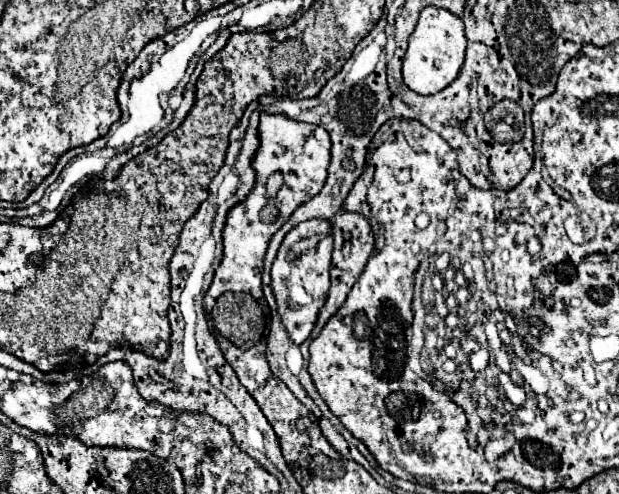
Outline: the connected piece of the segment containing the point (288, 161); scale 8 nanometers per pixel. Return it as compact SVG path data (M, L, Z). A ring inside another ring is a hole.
M263 112L259 118L259 148L251 160L255 170L255 188L251 194L235 204L223 226L223 260L215 270L213 282L209 286L203 304L206 312L217 306L217 298L225 292L241 292L249 296L261 294L261 272L263 272L263 256L271 236L285 224L285 220L293 214L297 206L319 194L327 178L329 166L329 134L319 124L295 122L287 116L275 116ZM279 172L283 176L281 188L269 196L267 180L271 174Z

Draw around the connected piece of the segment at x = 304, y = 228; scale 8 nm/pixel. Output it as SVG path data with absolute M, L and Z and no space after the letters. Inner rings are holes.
M310 219L299 223L281 242L281 248L279 248L277 258L273 262L273 268L271 268L271 288L273 288L277 302L277 312L281 316L285 330L289 332L289 338L295 344L305 342L307 336L311 334L317 312L325 304L325 298L327 298L327 292L329 292L329 266L331 266L333 238L329 234L323 236L323 233L325 231L330 232L330 230L330 222L321 219ZM312 236L323 236L323 238L313 248L307 248L305 252L295 256L295 260L287 260L289 252L293 250L295 244Z

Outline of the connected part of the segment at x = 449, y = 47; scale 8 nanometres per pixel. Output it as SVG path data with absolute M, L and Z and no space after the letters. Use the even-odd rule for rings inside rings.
M427 6L421 10L421 16L417 20L417 26L409 38L409 48L403 60L403 80L405 84L417 92L417 94L437 94L441 88L449 86L465 58L465 32L463 32L463 22L455 14L443 8Z

